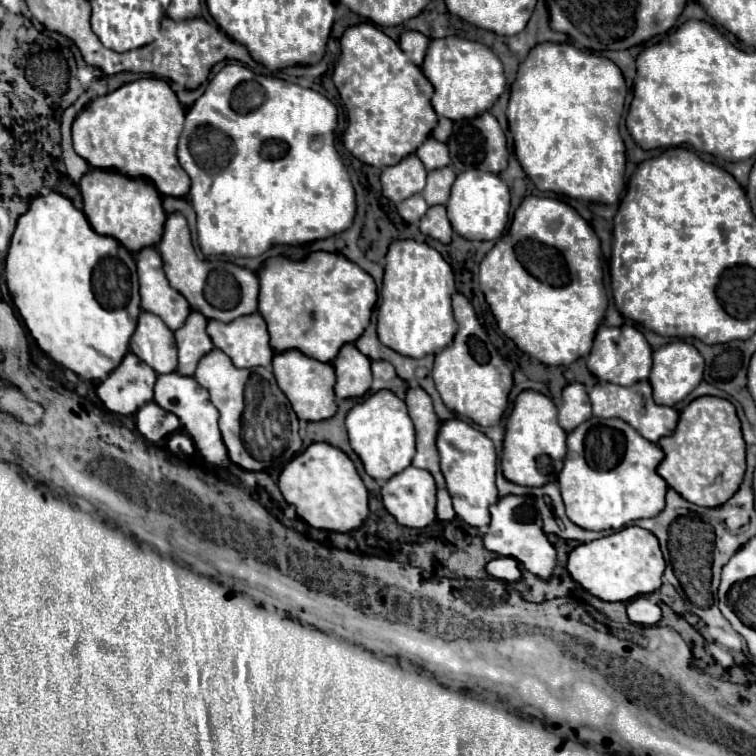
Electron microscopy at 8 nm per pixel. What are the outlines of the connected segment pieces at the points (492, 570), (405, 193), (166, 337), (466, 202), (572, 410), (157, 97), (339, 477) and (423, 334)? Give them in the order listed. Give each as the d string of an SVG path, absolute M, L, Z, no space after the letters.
M497 557L497 559L489 561L485 569L491 577L495 577L499 581L505 581L505 583L515 583L521 577L517 561L511 559L511 557Z
M407 155L401 163L385 167L381 173L383 195L393 203L405 201L411 195L417 195L425 187L427 171L417 155Z
M147 311L139 315L139 325L131 337L131 353L143 359L157 375L177 369L177 345L173 331Z
M479 169L459 173L451 187L451 197L447 201L447 213L453 231L471 241L489 241L501 237L509 221L509 207L511 207L509 187L503 183L503 179L495 173Z
M581 383L567 385L563 389L563 405L559 409L559 425L569 433L579 423L591 419L591 401Z
M157 77L137 79L117 91L93 99L73 123L73 147L91 167L123 171L133 179L149 179L161 195L185 197L189 175L177 161L177 139L183 129L185 109L167 81Z
M313 443L299 453L279 475L279 491L283 499L297 509L297 515L315 529L349 533L359 529L369 515L369 493L353 465L353 461L329 443Z
M395 241L387 253L387 267L377 306L377 335L385 347L421 359L451 345L457 323L451 311L455 277L449 263L427 243Z

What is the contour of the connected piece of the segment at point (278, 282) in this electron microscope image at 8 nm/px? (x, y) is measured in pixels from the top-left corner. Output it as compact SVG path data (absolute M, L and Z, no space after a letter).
M317 251L305 261L289 261L285 257L267 259L259 281L259 313L269 327L271 347L277 353L297 349L323 363L333 363L343 343L359 339L377 304L373 277L339 253Z

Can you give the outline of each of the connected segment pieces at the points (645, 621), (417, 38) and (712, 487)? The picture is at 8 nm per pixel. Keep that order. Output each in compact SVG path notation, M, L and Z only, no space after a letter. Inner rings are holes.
M637 597L629 601L627 615L631 623L637 623L637 625L657 625L661 621L661 609L645 597Z
M403 31L401 39L399 39L399 45L401 49L405 51L405 55L417 65L421 67L423 63L423 57L425 57L425 51L427 51L427 45L429 45L429 39L417 31Z
M699 397L691 401L679 417L673 435L659 439L665 459L657 467L667 485L689 503L701 507L719 507L729 501L745 475L745 441L735 407L727 399Z

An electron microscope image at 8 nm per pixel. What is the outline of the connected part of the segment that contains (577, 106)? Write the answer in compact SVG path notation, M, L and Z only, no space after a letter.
M539 43L537 47L531 49L527 59L519 65L517 79L515 79L515 125L513 125L513 115L509 117L509 121L511 121L511 135L515 141L517 161L521 163L523 171L527 173L527 177L533 181L533 185L539 191L551 191L557 195L567 195L573 199L585 199L593 203L617 203L619 201L619 193L623 191L623 175L625 175L625 145L619 135L619 119L623 115L625 95L627 95L627 87L625 87L621 69L607 57L581 51L569 43Z

